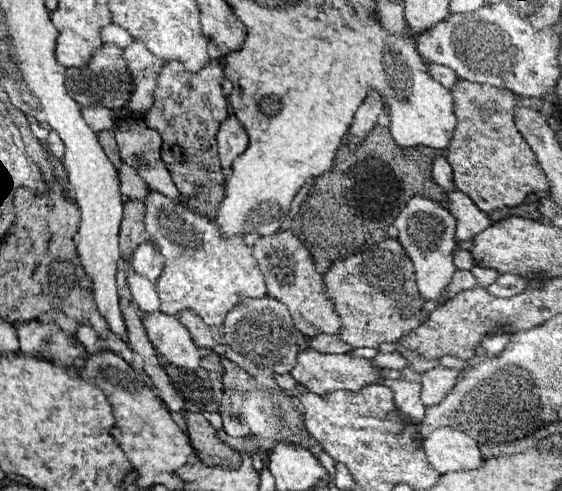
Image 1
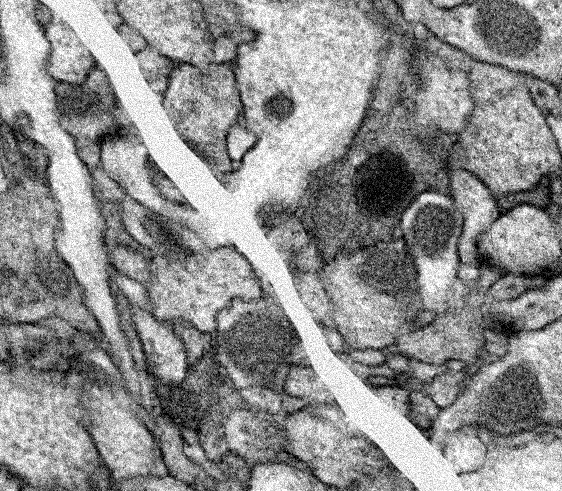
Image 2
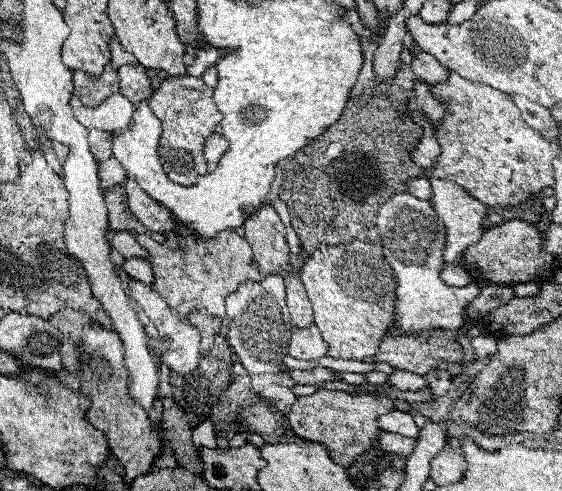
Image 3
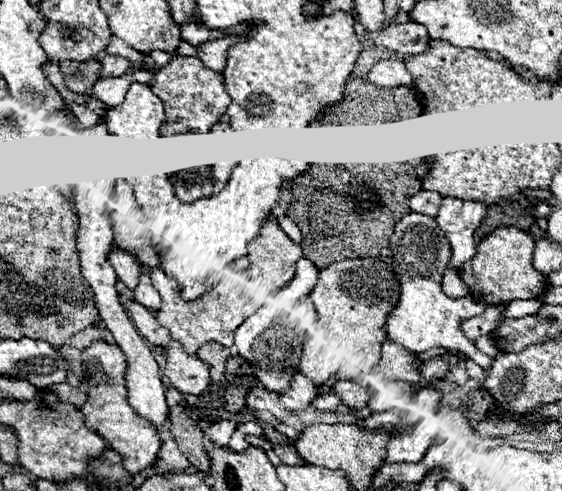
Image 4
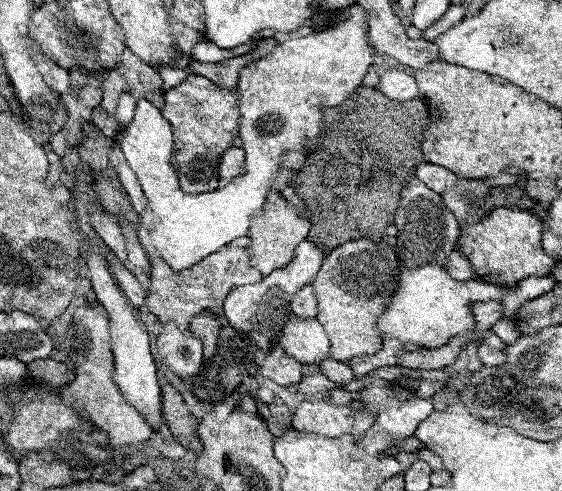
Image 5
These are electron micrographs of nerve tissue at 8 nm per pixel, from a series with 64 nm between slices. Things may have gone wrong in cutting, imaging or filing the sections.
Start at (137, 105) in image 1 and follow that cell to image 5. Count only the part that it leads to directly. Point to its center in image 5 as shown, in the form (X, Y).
(114, 85)

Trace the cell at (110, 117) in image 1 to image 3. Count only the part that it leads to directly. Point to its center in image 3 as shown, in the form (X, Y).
(114, 115)

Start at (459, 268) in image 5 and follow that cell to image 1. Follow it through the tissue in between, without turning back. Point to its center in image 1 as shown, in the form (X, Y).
(464, 280)

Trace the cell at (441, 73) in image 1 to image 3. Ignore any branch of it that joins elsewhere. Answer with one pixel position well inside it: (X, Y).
(427, 67)

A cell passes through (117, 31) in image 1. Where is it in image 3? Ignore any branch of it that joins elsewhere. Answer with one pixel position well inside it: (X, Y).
(118, 55)

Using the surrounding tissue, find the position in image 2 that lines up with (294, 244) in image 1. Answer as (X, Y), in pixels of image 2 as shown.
(304, 240)

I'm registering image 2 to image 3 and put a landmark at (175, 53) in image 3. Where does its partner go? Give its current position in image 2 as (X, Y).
(193, 39)

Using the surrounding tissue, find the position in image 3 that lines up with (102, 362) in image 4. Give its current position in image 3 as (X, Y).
(93, 341)

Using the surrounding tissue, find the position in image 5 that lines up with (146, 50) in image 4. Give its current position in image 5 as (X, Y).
(155, 65)

